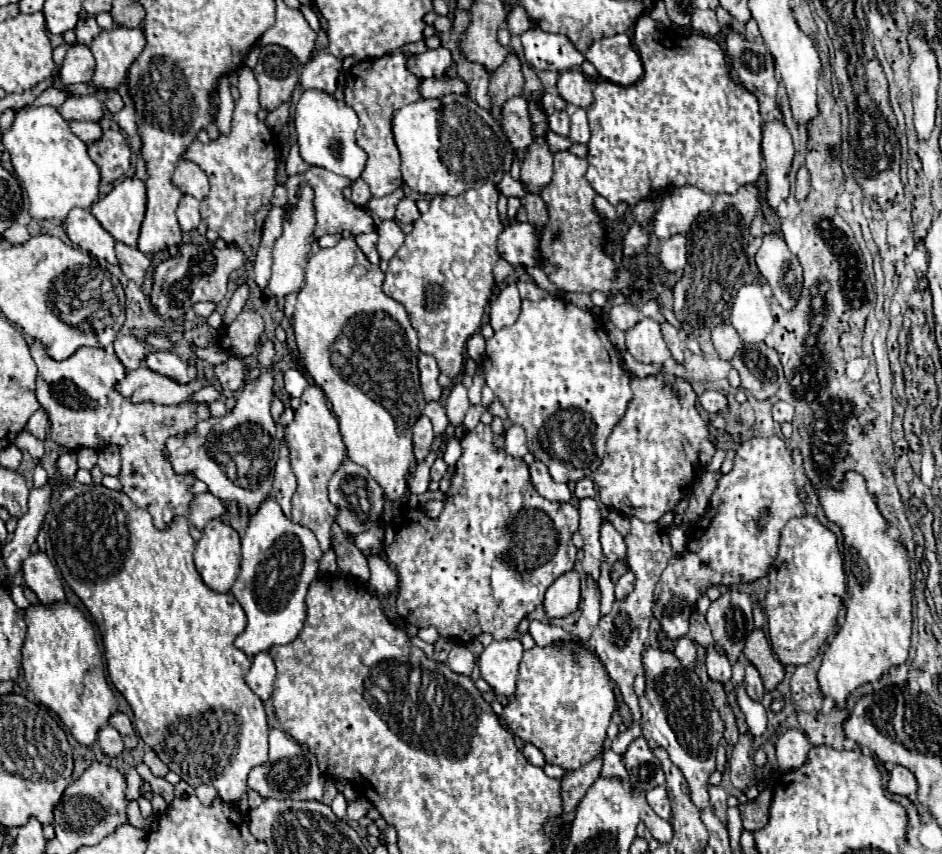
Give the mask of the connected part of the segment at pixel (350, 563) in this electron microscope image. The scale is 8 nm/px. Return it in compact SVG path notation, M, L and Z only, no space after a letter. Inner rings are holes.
M338 523L332 525L332 539L334 539L332 547L334 547L336 555L338 555L338 567L342 571L354 575L362 583L368 583L370 569L368 569L366 557L362 555L362 551L354 543L348 543L346 541L346 535L342 533L342 529L340 529Z

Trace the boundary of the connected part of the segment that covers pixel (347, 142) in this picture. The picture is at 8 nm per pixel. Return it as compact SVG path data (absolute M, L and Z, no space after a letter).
M304 91L298 107L296 107L296 131L298 131L298 145L300 155L306 163L324 167L336 175L344 175L350 181L356 181L368 161L368 155L362 147L356 145L356 130L358 117L355 111L326 93L320 91Z

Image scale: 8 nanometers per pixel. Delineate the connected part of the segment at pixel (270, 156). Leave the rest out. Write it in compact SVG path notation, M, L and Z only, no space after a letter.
M244 67L240 71L238 91L240 91L240 99L234 103L236 107L232 113L230 133L218 135L218 139L210 141L210 143L200 143L198 139L194 139L192 145L186 149L186 153L182 155L182 159L188 159L188 161L200 165L200 169L204 169L204 173L210 179L210 193L202 199L202 207L200 207L202 223L208 229L214 229L218 233L218 237L222 237L228 245L236 245L244 253L246 263L254 263L260 241L262 241L262 225L264 225L264 221L272 209L270 197L272 197L272 191L278 183L276 181L276 167L278 167L276 165L276 143L274 143L274 133L266 127L266 123L262 123L256 117L260 103L258 103L258 83L256 83L252 69Z

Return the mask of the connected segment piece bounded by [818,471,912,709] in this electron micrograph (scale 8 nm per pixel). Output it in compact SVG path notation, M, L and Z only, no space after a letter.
M848 473L840 489L820 489L820 503L826 517L842 529L844 535L844 571L848 581L846 623L840 627L818 669L822 697L830 697L844 709L852 691L878 681L890 667L908 659L912 627L912 581L908 555L888 533L888 523L868 493L864 477Z

